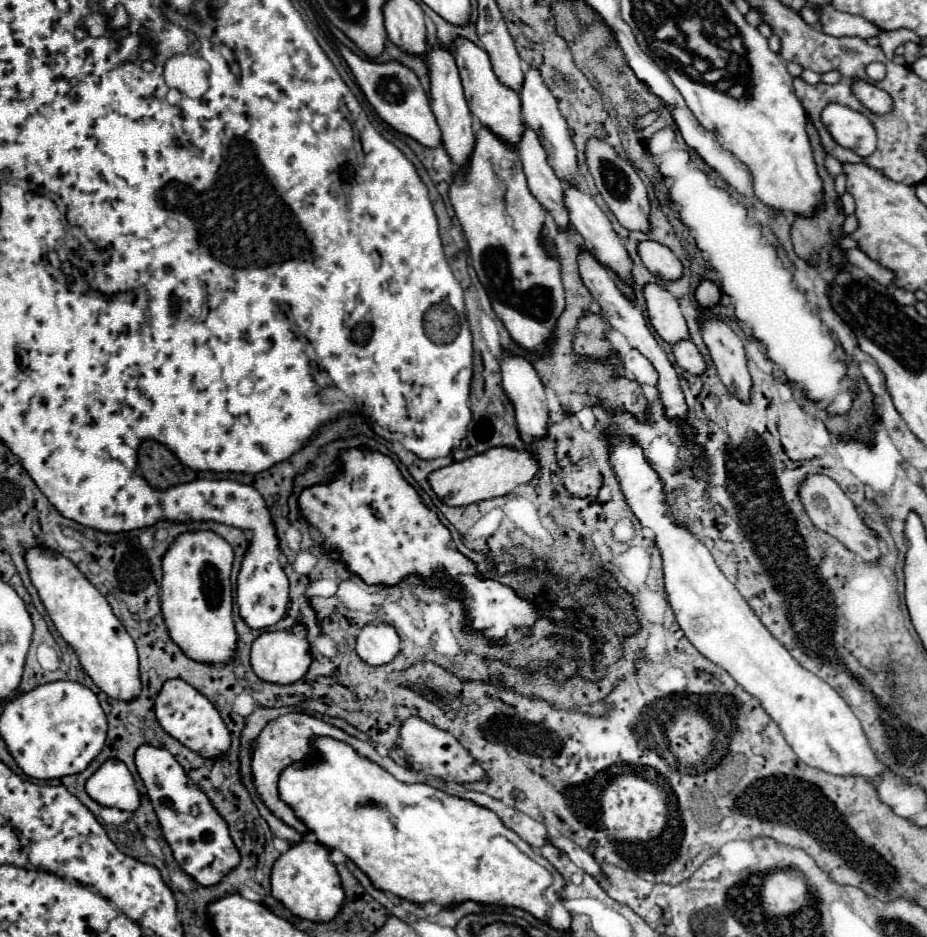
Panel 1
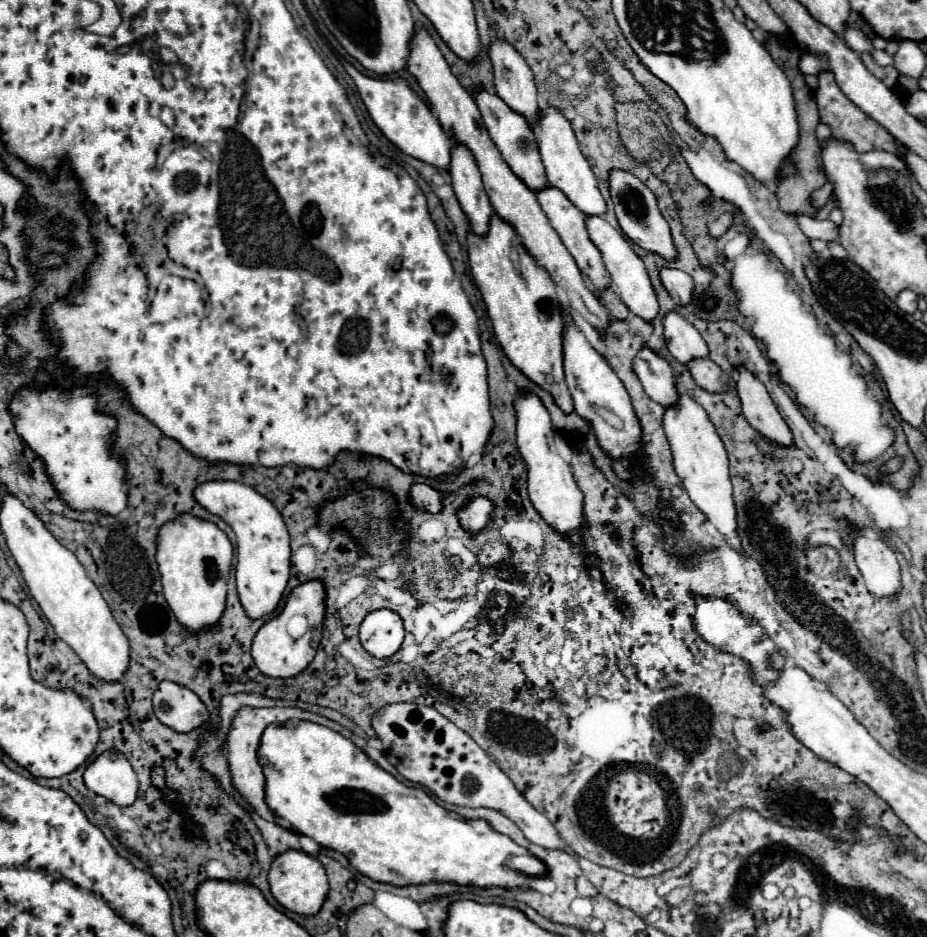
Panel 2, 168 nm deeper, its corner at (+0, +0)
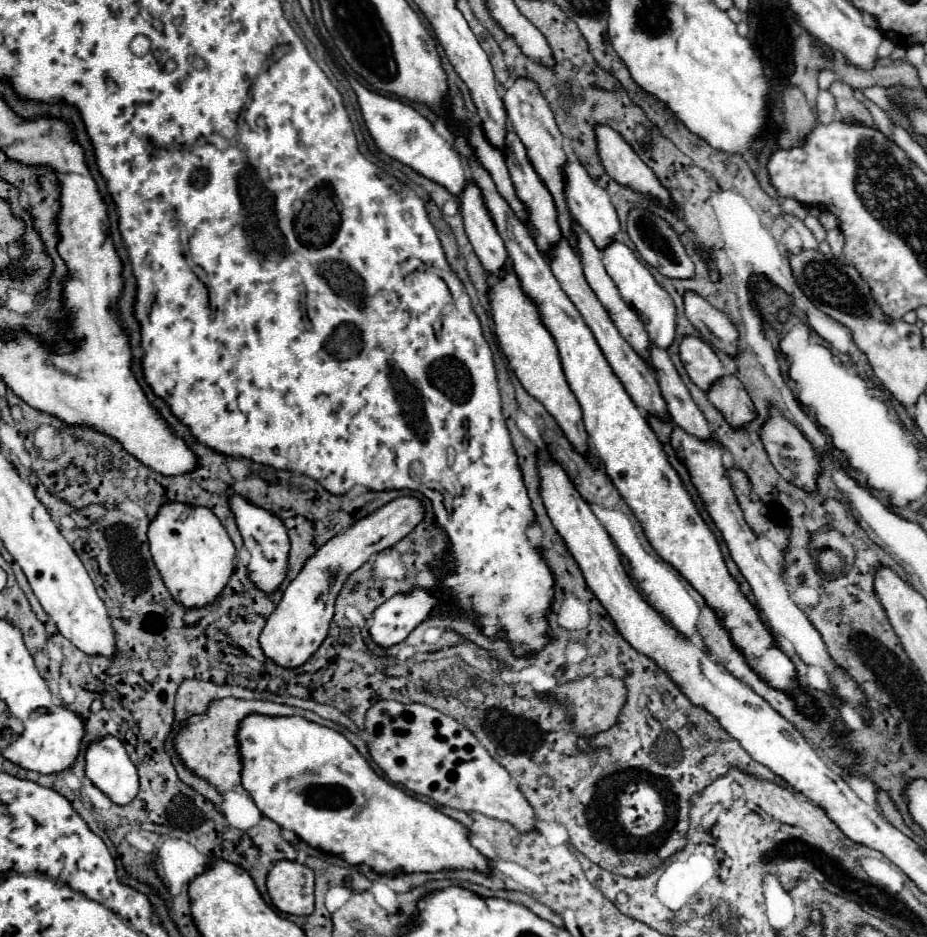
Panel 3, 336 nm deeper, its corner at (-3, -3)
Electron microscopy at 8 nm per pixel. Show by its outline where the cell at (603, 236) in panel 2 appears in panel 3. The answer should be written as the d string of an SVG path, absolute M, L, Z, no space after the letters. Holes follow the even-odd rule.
M614 241L610 243L604 251L602 251L602 263L604 263L604 269L606 273L610 275L610 279L614 281L614 285L618 287L618 293L620 297L636 311L640 313L638 317L642 319L648 335L650 335L650 341L660 347L660 349L668 349L676 337L676 305L672 301L672 297L656 283L656 279L652 277L650 269L640 261L636 259L636 255L620 241Z

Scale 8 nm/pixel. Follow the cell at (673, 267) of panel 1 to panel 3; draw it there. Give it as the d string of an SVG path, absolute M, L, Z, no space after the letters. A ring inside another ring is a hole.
M684 293L686 317L698 329L698 333L714 345L718 351L736 357L738 355L738 331L734 323L718 309L714 309L708 301L704 301L696 293Z

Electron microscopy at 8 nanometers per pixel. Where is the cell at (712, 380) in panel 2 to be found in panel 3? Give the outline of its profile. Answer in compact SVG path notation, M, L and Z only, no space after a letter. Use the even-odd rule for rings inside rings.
M732 375L718 379L708 391L708 399L726 417L726 421L734 425L734 429L738 429L738 425L746 425L754 421L756 417L750 395L746 393L744 385Z

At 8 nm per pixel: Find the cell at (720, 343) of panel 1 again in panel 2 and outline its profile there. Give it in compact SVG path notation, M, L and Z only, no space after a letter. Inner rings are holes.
M743 364L735 366L735 382L747 422L777 444L793 444L791 430L777 412L763 382L755 374L751 374Z

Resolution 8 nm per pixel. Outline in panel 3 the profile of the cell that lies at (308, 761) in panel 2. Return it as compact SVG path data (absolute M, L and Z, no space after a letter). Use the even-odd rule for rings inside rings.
M250 713L240 721L236 739L242 761L242 787L250 793L264 817L272 819L282 829L296 833L300 841L334 853L350 865L364 863L378 875L394 875L396 869L406 873L434 873L442 869L488 871L488 859L470 845L464 825L380 777L354 745L334 729L306 721L300 715L270 717Z

